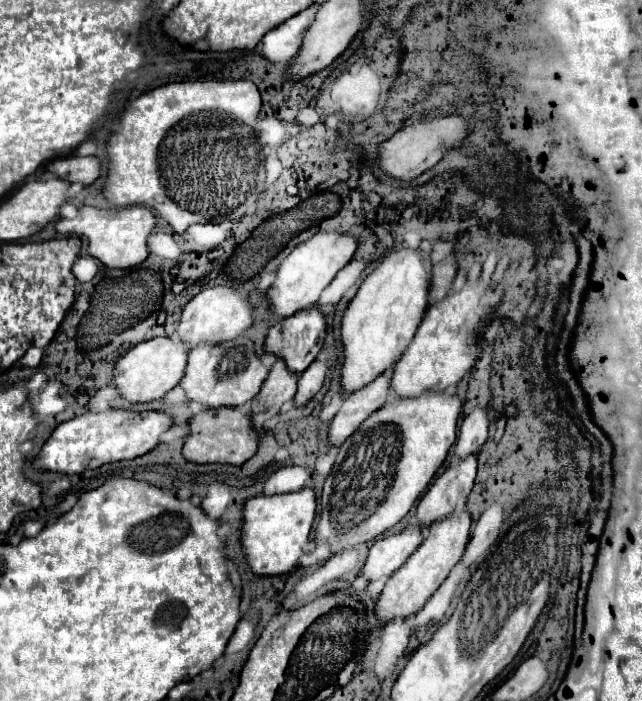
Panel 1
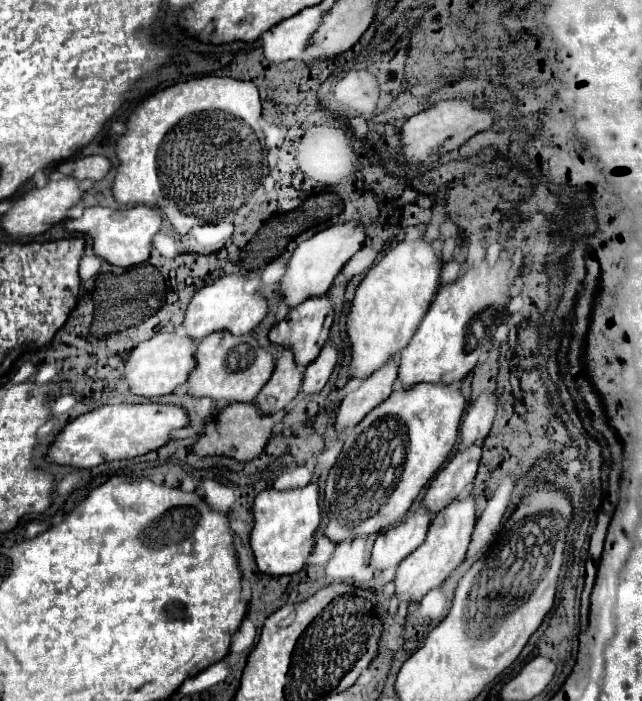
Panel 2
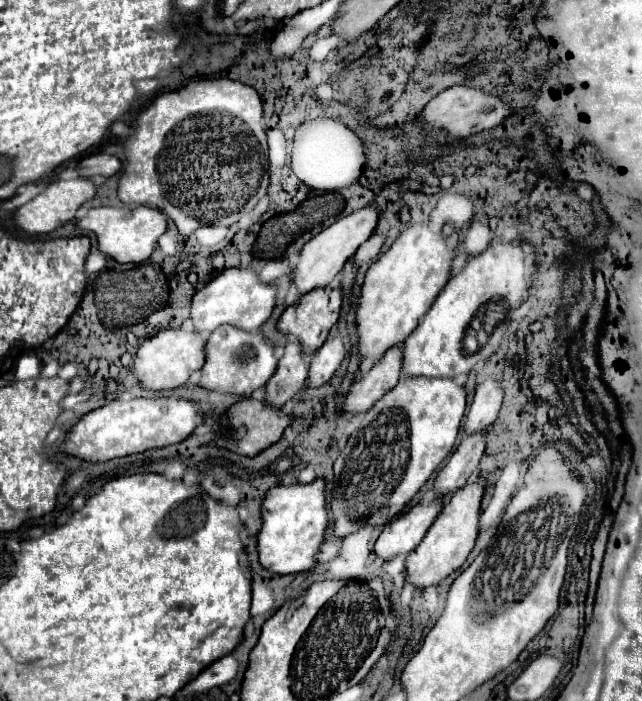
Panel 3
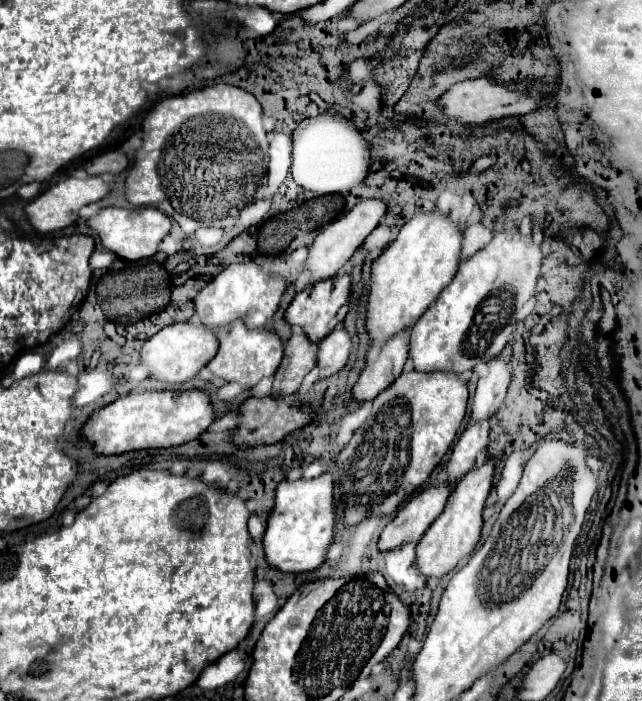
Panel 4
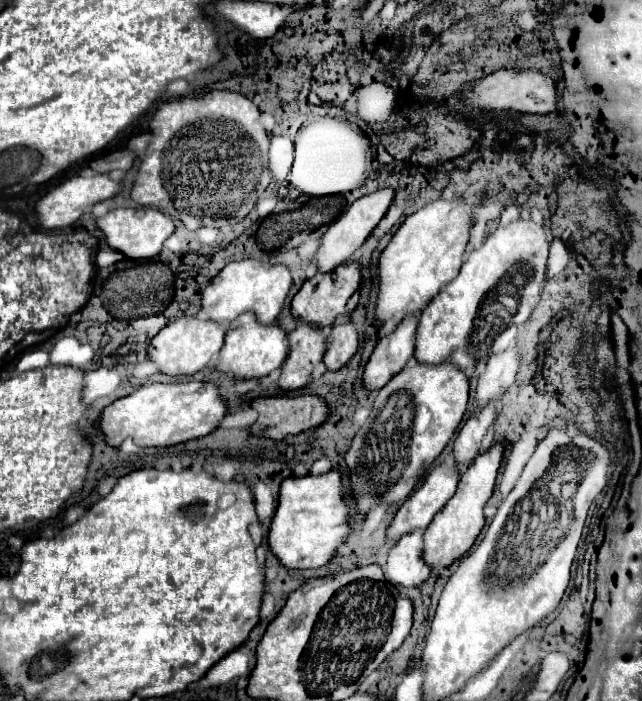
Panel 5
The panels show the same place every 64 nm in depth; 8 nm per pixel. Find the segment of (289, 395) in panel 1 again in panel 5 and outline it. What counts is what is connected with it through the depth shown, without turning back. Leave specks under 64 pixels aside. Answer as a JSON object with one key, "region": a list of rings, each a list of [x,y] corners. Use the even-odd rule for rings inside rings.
{"region":[[[298,324],[288,336],[288,358],[282,364],[278,388],[284,392],[300,390],[308,384],[308,376],[326,352],[326,330]]]}

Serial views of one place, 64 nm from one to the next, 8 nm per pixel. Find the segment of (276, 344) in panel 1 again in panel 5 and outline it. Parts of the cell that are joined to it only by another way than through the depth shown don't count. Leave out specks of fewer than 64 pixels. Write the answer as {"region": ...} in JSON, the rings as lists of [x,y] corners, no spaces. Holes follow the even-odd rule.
{"region":[[[358,262],[352,264],[342,264],[338,266],[334,272],[328,274],[316,274],[314,278],[310,278],[308,282],[304,282],[304,286],[298,290],[298,294],[292,300],[290,312],[294,318],[308,322],[310,326],[332,326],[334,320],[344,312],[346,302],[354,296],[354,292],[360,286],[360,270],[358,270]]]}

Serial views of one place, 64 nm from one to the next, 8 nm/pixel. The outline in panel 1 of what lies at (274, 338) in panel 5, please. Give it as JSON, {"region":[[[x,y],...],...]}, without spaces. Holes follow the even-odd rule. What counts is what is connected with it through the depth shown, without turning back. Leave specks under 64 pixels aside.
{"region":[[[238,336],[224,344],[200,344],[190,350],[184,378],[180,388],[186,392],[190,402],[200,402],[208,408],[242,408],[246,406],[262,388],[264,378],[268,376],[268,366],[254,352],[254,344],[246,336]]]}

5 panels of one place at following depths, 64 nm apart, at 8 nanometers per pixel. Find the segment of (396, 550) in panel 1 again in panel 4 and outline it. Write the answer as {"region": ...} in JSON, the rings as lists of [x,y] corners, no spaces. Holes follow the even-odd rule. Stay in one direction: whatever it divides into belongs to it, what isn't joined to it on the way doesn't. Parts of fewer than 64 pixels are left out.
{"region":[[[442,480],[436,486],[424,488],[420,494],[410,498],[396,514],[392,522],[380,534],[378,550],[390,552],[404,544],[418,542],[428,526],[436,520],[436,516],[444,510],[450,492],[454,490],[452,484],[444,484]]]}

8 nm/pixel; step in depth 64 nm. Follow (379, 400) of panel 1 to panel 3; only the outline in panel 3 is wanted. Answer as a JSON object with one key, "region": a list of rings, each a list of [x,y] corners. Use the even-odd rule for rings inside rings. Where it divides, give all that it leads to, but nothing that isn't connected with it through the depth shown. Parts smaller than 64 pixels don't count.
{"region":[[[402,346],[390,348],[386,356],[374,364],[360,382],[352,384],[350,392],[346,394],[342,410],[346,414],[362,414],[372,408],[384,396],[384,392],[392,390],[402,376]]]}

